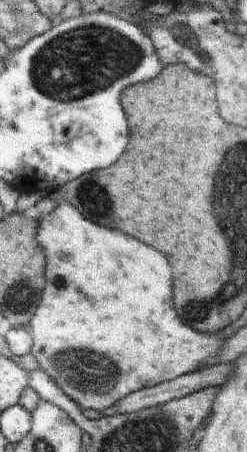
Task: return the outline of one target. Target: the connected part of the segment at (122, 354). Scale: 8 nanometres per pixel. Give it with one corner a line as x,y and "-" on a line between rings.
58,202
57,206
50,213
39,215
38,243
41,248
50,253
50,269
46,269
46,293
41,296
41,303
38,304
36,315
30,321
28,332
32,336
33,344
31,355
37,359
39,368
48,374
48,377
80,408
102,411
113,407
114,403
132,391
138,391
144,387
150,387
164,381
176,379
180,375
191,373
201,369
201,365
209,360
210,356
220,355
224,348
225,340
216,339
216,334
203,334
195,329
190,329
180,321
180,317
174,311
174,265
162,253
160,249
154,249
154,245
146,245
146,241
136,241
134,237
124,235
116,229
106,229
96,223
92,223
76,207
68,202

